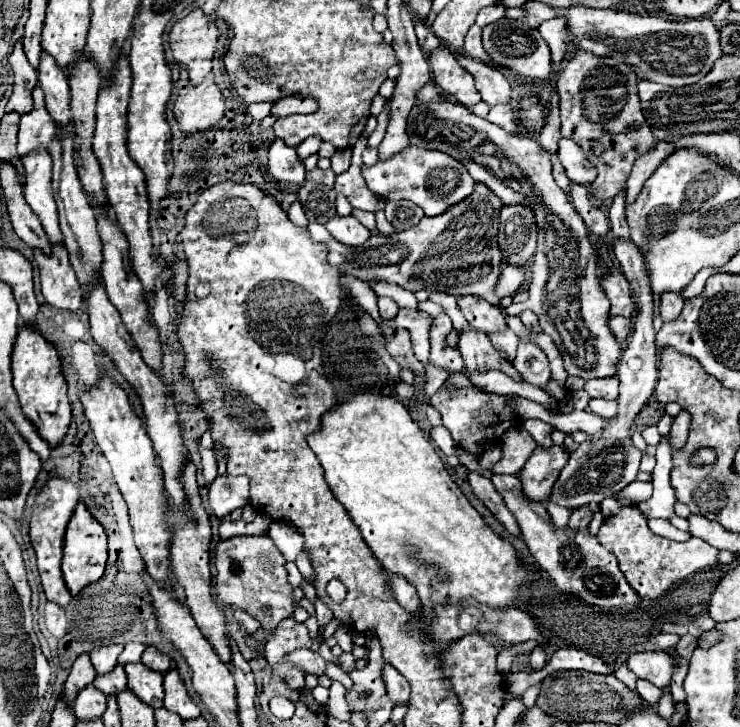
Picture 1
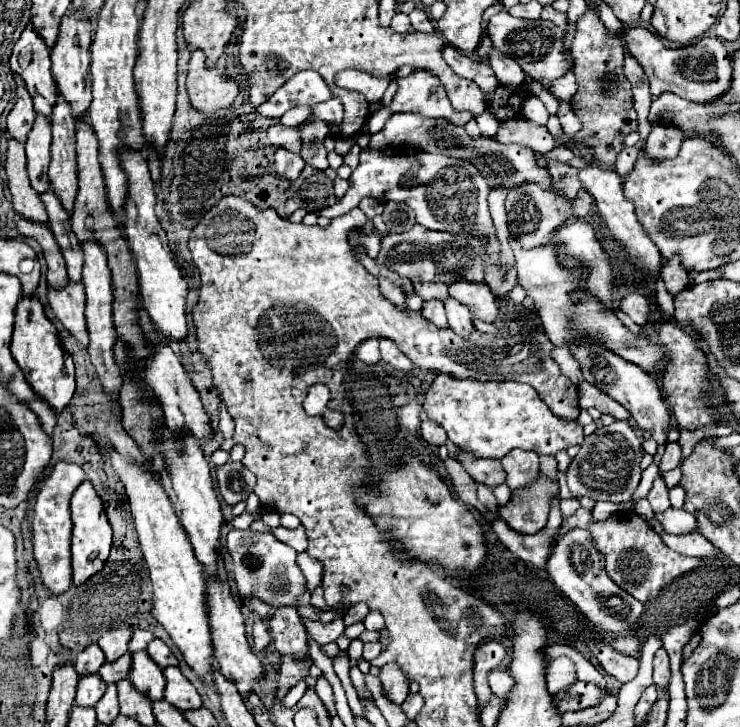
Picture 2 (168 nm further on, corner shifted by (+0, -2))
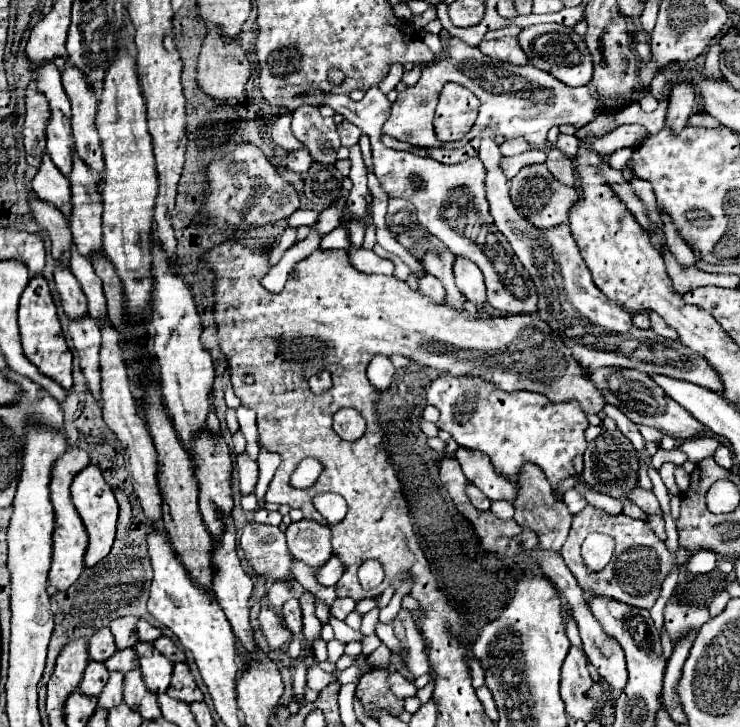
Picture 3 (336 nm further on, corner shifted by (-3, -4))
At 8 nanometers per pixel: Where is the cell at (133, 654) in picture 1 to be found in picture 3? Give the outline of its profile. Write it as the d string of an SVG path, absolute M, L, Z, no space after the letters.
M140 620L138 626L136 626L136 630L138 630L140 642L154 642L154 640L158 640L158 638L162 636L160 628L158 628L158 626L152 626L152 624L146 622L146 620Z

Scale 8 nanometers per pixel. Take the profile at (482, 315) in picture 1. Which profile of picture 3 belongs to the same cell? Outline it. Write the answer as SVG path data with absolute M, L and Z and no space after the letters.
M458 256L454 262L454 276L456 276L456 286L458 290L478 308L482 308L486 304L486 288L484 288L484 276L480 272L480 268Z

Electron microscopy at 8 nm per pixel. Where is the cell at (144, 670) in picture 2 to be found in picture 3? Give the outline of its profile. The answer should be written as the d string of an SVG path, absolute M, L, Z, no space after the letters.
M136 644L136 654L140 658L140 672L146 688L154 694L162 694L170 686L172 662L168 662L152 644Z

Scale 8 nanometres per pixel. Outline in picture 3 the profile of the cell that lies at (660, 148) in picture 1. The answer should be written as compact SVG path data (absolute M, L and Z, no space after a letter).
M678 84L672 88L666 108L666 126L672 132L682 132L682 128L688 124L688 118L696 110L696 92L690 88L690 84Z

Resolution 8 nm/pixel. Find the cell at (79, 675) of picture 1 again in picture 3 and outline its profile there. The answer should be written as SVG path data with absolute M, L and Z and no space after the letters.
M108 628L98 630L88 642L88 654L90 654L90 660L94 662L106 662L114 652L116 652L116 646Z

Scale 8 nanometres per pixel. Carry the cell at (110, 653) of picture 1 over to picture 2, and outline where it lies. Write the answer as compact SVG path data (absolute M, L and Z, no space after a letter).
M107 630L99 638L99 646L107 656L107 662L115 662L127 652L127 642L131 638L133 630Z

